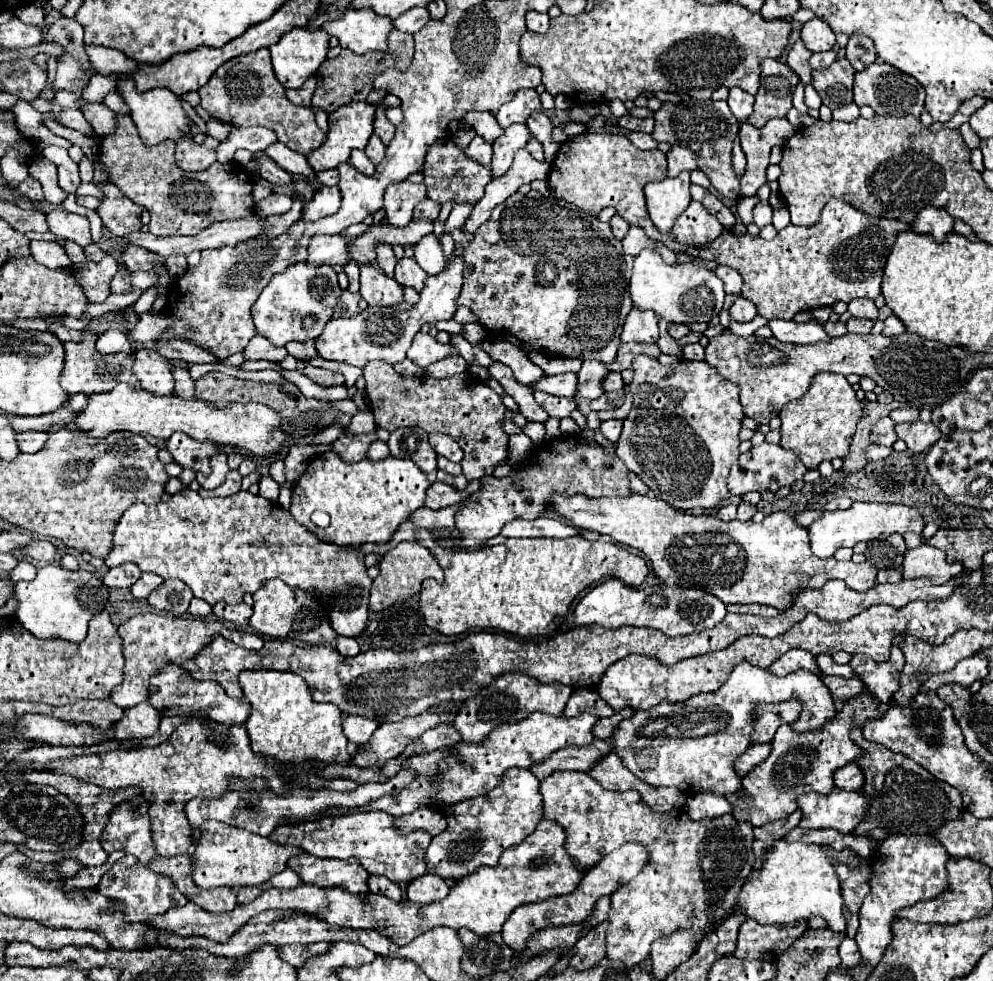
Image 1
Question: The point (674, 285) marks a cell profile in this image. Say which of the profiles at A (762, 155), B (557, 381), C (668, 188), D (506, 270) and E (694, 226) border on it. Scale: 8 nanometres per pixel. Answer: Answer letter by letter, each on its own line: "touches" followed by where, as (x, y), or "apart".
A: apart
B: apart
C: apart
D: touches (629, 281)
E: apart

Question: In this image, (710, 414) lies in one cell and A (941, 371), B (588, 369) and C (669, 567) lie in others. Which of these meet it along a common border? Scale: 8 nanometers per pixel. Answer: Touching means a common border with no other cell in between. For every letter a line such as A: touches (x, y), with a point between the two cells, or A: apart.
A: touches (728, 381)
B: apart
C: touches (666, 502)

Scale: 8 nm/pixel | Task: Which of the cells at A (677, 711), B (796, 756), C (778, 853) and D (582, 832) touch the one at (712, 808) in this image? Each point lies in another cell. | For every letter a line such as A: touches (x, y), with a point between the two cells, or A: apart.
A: touches (706, 792)
B: touches (730, 804)
C: apart
D: touches (704, 819)

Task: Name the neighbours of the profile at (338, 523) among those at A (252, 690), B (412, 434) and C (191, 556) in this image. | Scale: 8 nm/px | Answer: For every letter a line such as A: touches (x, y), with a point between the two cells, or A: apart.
A: apart
B: touches (410, 460)
C: touches (313, 533)

